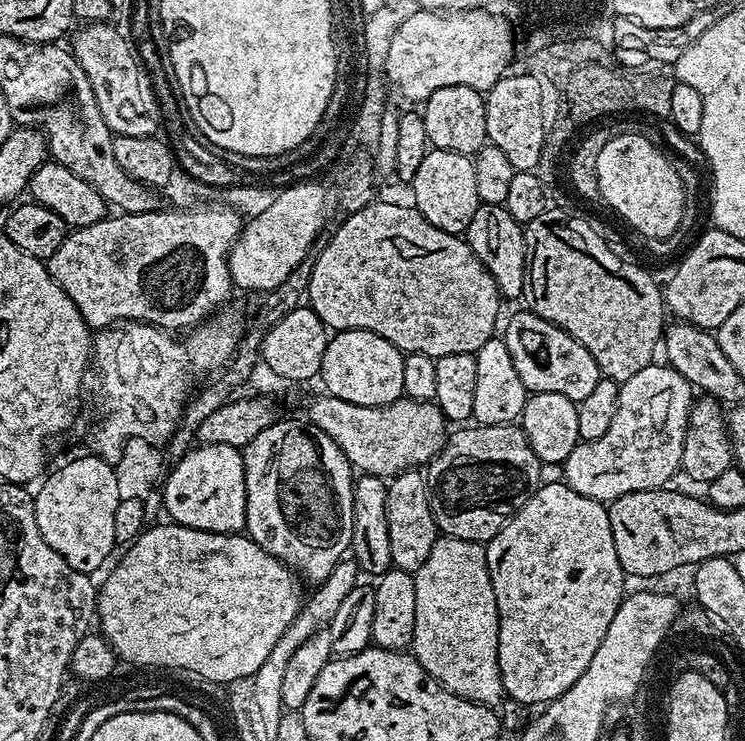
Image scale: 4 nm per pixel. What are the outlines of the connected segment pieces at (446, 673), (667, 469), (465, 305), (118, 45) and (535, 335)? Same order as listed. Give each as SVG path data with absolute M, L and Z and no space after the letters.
M441 535L430 550L430 558L414 574L414 638L411 655L446 690L475 704L496 706L505 699L498 670L498 606L486 566L485 545Z
M664 362L647 364L634 378L620 385L618 414L610 422L610 430L597 440L586 440L574 446L562 465L563 483L586 498L609 502L632 491L654 491L663 489L675 472L681 471L682 446L686 438L686 426L694 403L694 389L689 380L682 378L678 370Z
M380 198L368 204L364 209L349 212L343 217L345 220L337 226L336 233L325 242L324 249L317 254L316 261L312 264L312 273L308 276L307 303L314 310L314 314L318 314L318 318L323 322L325 328L329 330L347 330L350 328L371 330L374 334L386 338L386 342L390 342L405 354L417 352L435 358L446 354L476 352L485 342L493 339L495 332L492 331L496 328L496 319L500 316L500 304L502 305L498 286L486 270L486 266L482 266L482 262L474 254L474 250L470 250L467 239L463 235L447 232L434 226L418 209L405 204L387 204Z
M85 23L76 41L70 44L71 51L90 82L108 129L117 136L155 136L162 124L160 101L156 99L135 43L127 35L124 37L113 24Z
M531 310L514 313L504 332L502 328L502 338L506 342L506 350L510 350L514 370L518 370L518 378L522 378L529 393L557 392L579 402L586 398L586 394L591 394L602 379L598 362L594 362L594 354L590 354L582 342Z

